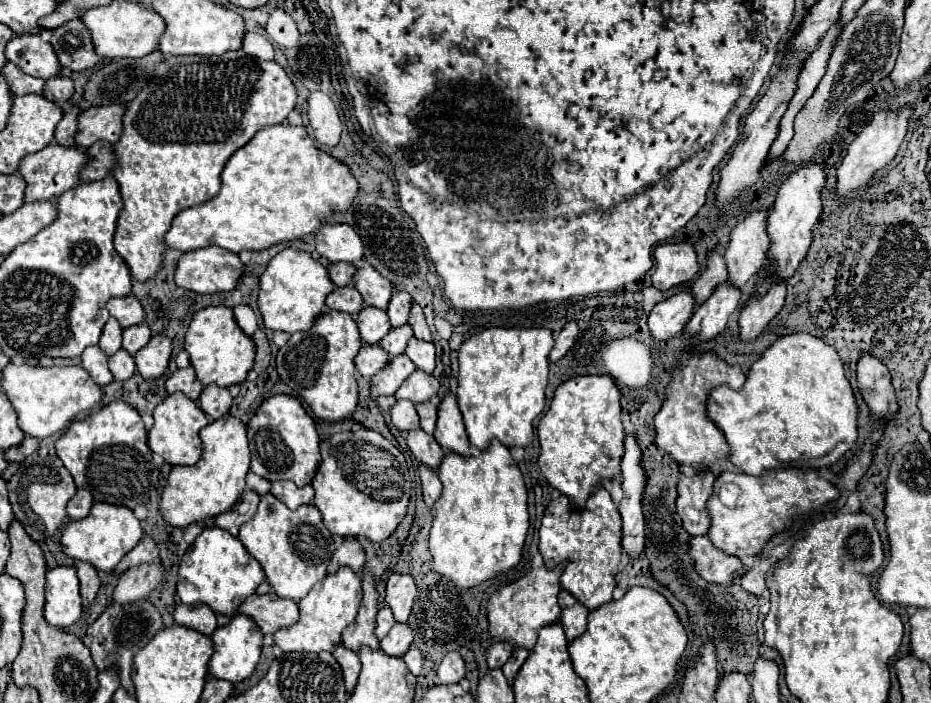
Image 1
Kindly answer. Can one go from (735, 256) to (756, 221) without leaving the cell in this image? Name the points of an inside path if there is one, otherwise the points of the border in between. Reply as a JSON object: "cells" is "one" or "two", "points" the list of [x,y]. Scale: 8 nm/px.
{"cells":"one","points":[[739,237]]}

